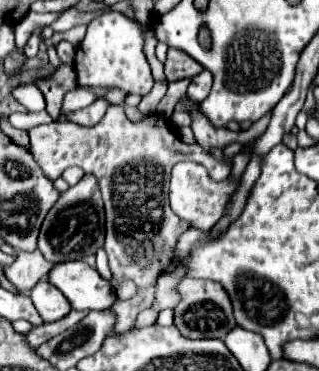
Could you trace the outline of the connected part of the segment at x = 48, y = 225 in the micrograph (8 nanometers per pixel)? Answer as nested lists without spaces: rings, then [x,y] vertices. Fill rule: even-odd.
[[[85,174],[75,186],[61,192],[59,200],[45,216],[41,234],[39,234],[39,250],[51,264],[67,262],[67,260],[91,260],[105,242],[105,210],[99,192],[99,184],[95,176]]]

